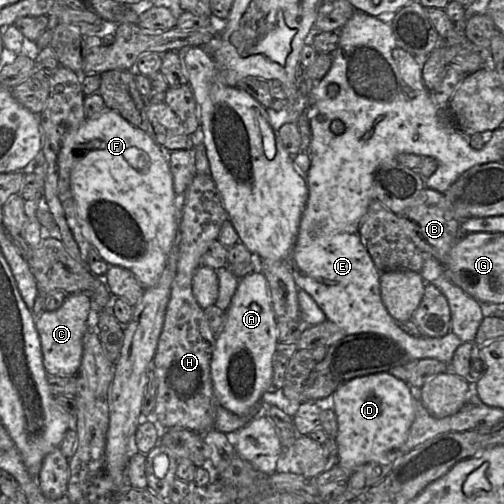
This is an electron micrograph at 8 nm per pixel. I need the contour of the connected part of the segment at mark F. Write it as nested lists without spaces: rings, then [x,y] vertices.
[[[105,109],[99,115],[85,118],[75,136],[75,162],[70,173],[70,187],[76,206],[77,217],[82,231],[92,247],[110,266],[119,266],[130,270],[145,288],[155,286],[165,269],[168,256],[173,244],[178,244],[179,221],[181,214],[181,198],[177,196],[173,187],[173,177],[168,162],[168,153],[142,129],[132,125],[118,112]]]

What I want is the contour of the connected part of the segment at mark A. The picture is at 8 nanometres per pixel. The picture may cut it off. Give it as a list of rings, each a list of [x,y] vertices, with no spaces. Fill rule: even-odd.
[[[253,271],[239,280],[238,287],[226,311],[226,323],[215,342],[210,374],[217,404],[236,415],[245,415],[268,392],[273,375],[273,357],[278,344],[277,316],[272,309],[268,283],[261,272]]]

